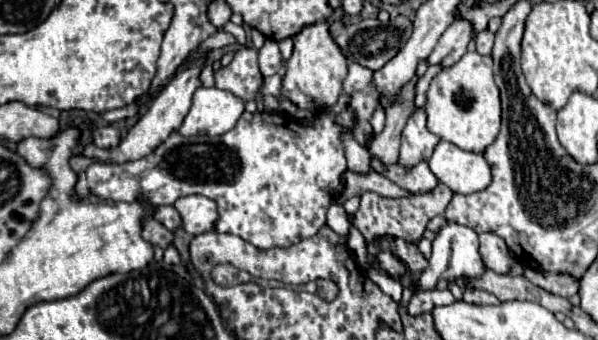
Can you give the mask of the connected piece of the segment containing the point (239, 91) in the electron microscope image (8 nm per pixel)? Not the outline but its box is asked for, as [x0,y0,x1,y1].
[214,47,262,101]

